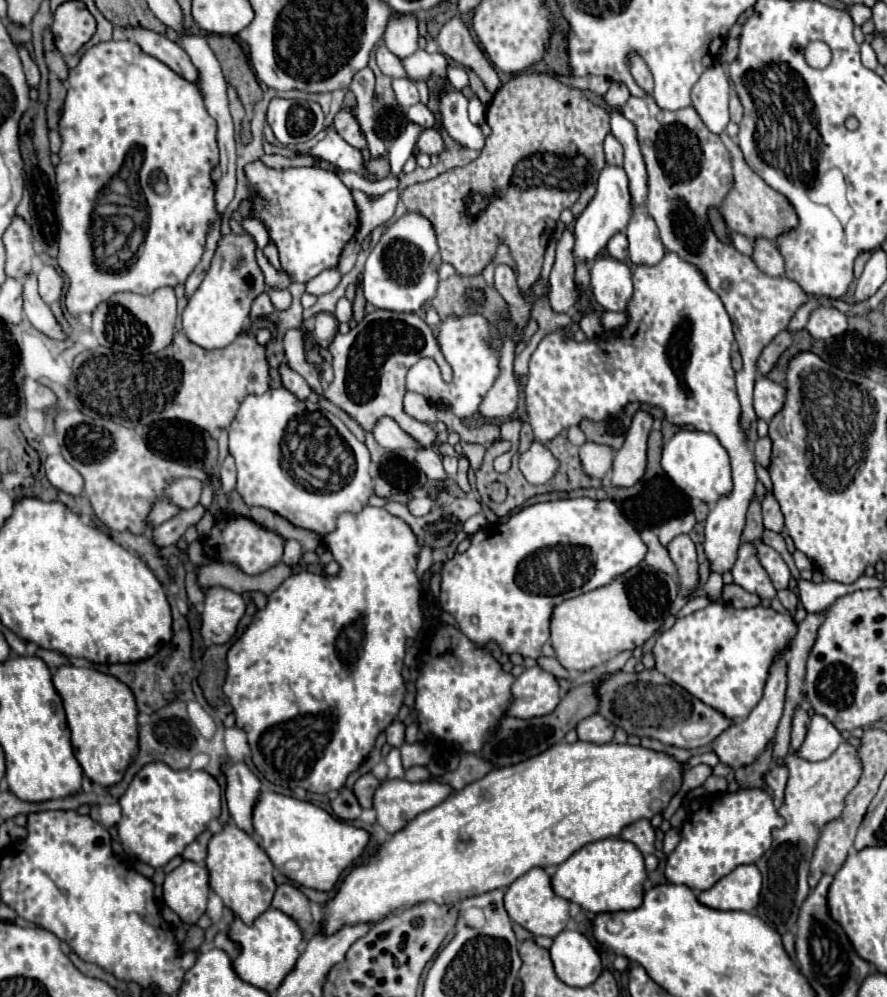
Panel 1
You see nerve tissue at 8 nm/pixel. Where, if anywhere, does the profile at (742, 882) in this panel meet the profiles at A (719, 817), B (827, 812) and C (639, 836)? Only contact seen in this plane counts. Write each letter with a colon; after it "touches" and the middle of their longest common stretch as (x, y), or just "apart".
A: touches (725, 875)
B: touches (761, 886)
C: apart

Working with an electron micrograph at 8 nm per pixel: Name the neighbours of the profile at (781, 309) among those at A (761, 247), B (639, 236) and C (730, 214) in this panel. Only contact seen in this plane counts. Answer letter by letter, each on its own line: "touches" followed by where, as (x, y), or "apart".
A: touches (762, 271)
B: touches (656, 226)
C: touches (731, 167)

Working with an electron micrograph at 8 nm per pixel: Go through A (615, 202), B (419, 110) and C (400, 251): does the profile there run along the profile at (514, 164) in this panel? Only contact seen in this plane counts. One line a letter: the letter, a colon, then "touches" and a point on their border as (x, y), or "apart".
A: touches (599, 174)
B: apart
C: touches (433, 230)

